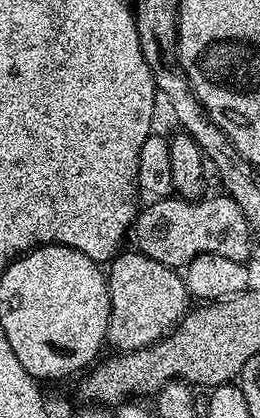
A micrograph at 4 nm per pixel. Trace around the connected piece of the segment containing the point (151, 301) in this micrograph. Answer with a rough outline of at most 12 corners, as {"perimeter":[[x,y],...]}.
{"perimeter":[[137,249],[110,260],[106,343],[150,347],[192,303]]}

